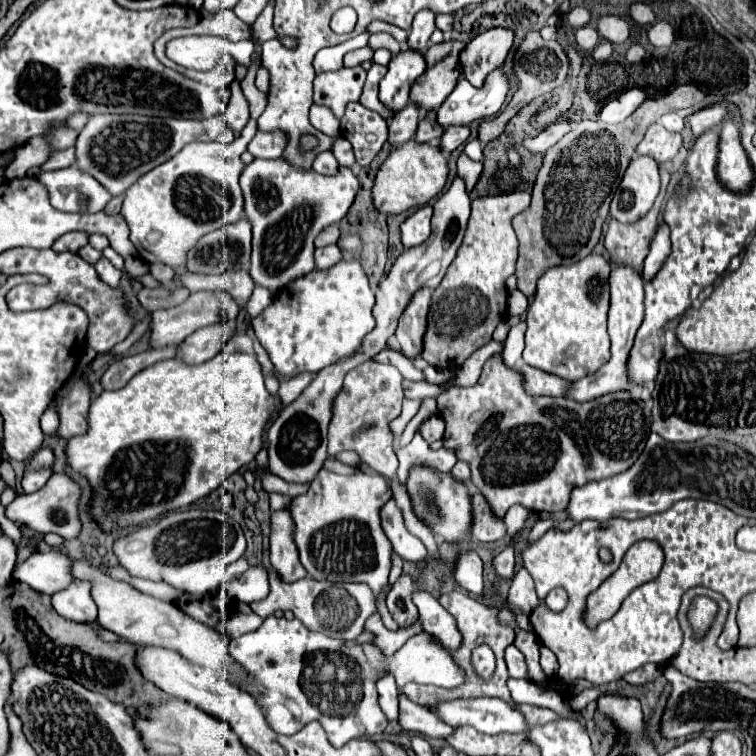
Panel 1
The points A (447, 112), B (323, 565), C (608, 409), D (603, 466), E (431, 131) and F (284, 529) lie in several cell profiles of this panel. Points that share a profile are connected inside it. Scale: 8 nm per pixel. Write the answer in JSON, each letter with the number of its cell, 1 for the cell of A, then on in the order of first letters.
{"A":1,"B":2,"C":3,"D":3,"E":4,"F":5}

